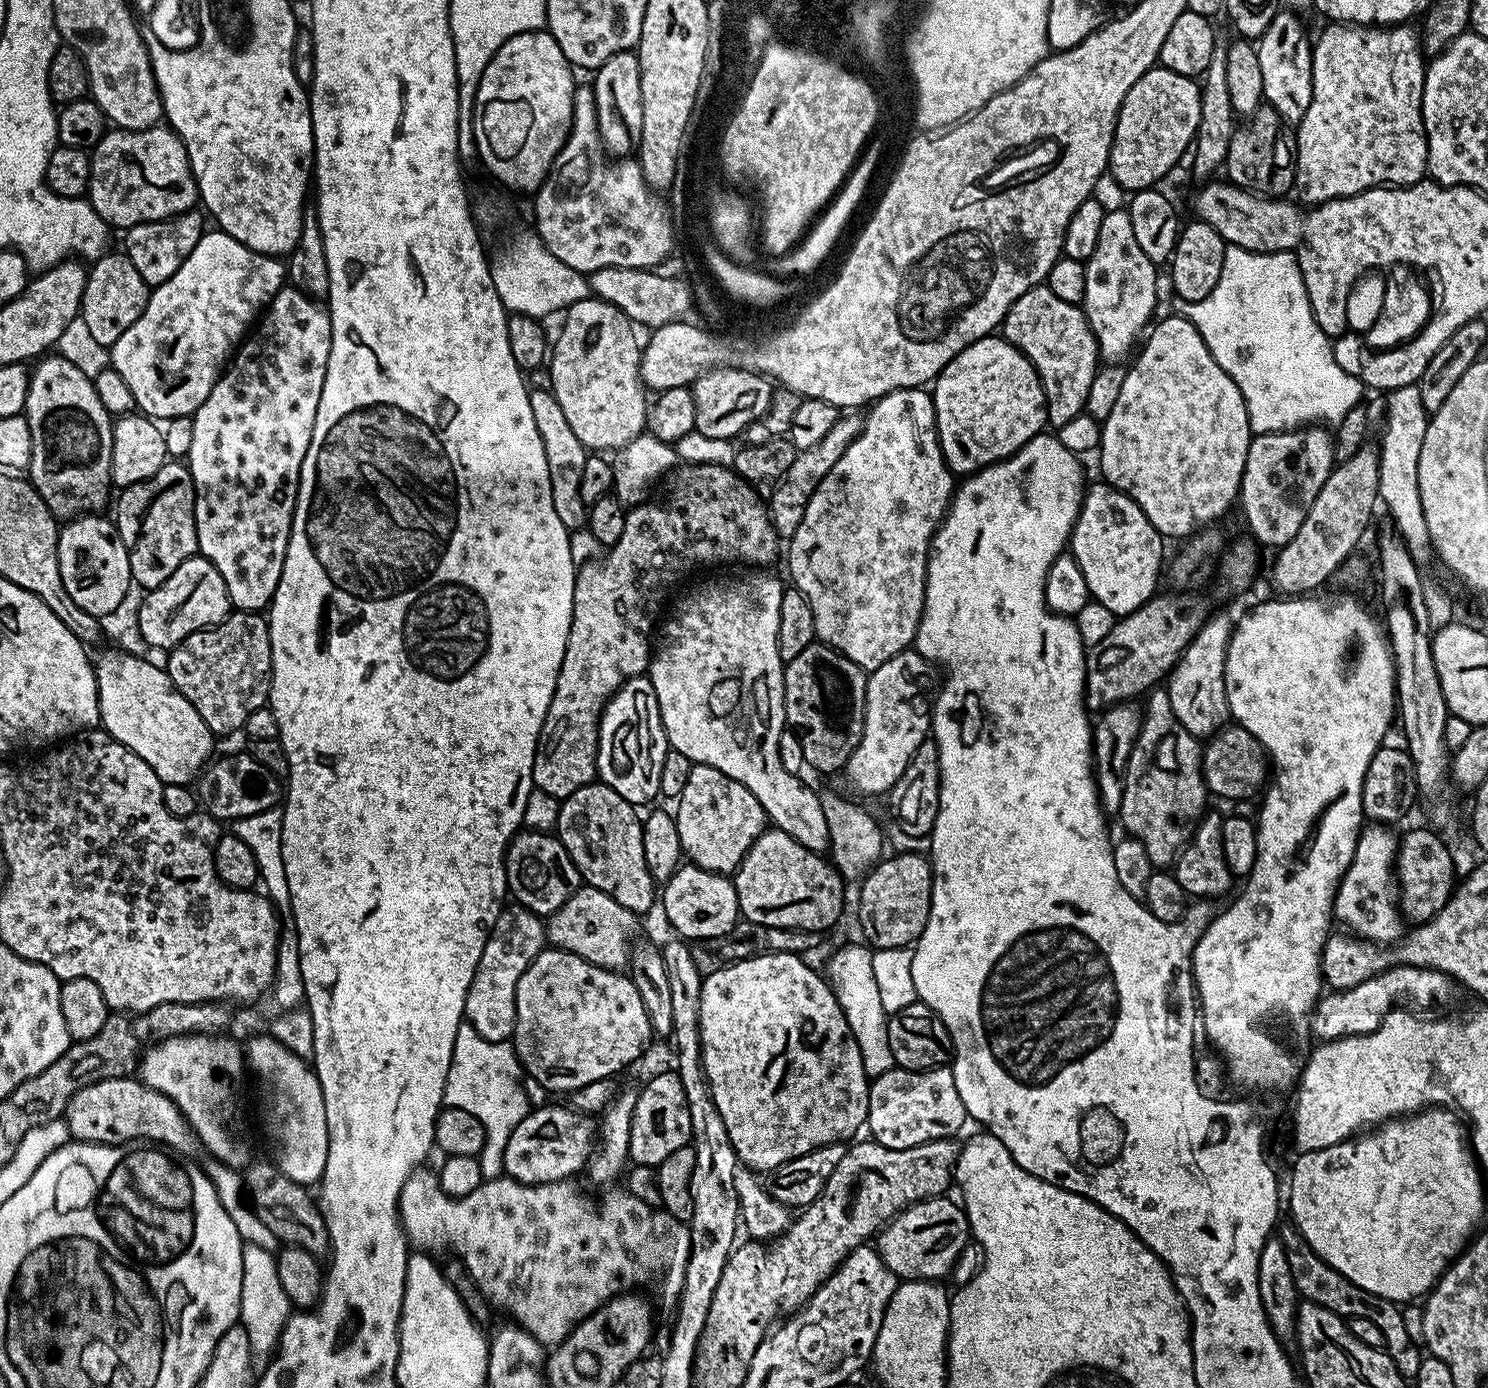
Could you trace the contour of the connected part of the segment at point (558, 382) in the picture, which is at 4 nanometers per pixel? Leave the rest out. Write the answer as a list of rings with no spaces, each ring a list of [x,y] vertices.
[[[589,298],[574,302],[563,313],[564,325],[560,337],[550,348],[550,369],[553,376],[552,397],[562,406],[566,422],[574,429],[578,442],[596,454],[608,454],[625,448],[631,440],[645,435],[650,396],[640,376],[641,341],[636,341],[637,329],[622,310],[610,301]]]

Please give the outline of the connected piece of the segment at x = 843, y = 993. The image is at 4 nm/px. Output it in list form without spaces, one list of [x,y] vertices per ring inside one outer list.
[[[844,944],[828,960],[827,979],[846,1014],[846,1022],[858,1042],[858,1054],[862,1054],[862,1066],[869,1078],[886,1074],[886,1070],[897,1067],[894,1050],[890,1050],[889,1012],[882,1010],[882,997],[874,979],[873,949],[860,944]]]

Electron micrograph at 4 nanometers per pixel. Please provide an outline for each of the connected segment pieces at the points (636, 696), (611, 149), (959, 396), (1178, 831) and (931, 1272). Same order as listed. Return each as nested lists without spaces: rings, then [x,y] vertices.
[[[647,675],[635,676],[625,680],[621,688],[608,699],[608,705],[600,715],[600,745],[596,751],[596,774],[599,783],[610,786],[626,798],[633,806],[641,806],[647,800],[660,796],[660,779],[662,778],[662,758],[668,753],[668,739],[662,726],[662,718],[658,710],[658,698],[654,694],[654,686]]]
[[[635,51],[619,52],[601,68],[595,69],[596,76],[590,81],[596,107],[596,121],[600,131],[601,145],[609,157],[624,158],[633,151],[634,142],[639,141],[642,130],[642,74],[640,58]]]
[[[1000,334],[966,346],[940,371],[930,393],[944,461],[960,478],[1012,456],[1048,424],[1048,403],[1038,370]]]
[[[1149,691],[1147,700],[1148,708],[1146,704],[1142,712],[1144,721],[1126,766],[1118,819],[1124,823],[1127,835],[1146,846],[1146,854],[1154,866],[1168,866],[1192,839],[1196,825],[1209,807],[1210,793],[1204,784],[1201,745],[1174,718],[1167,691]]]
[[[948,1199],[922,1200],[904,1209],[895,1220],[888,1221],[879,1233],[874,1247],[882,1262],[886,1262],[886,1266],[901,1281],[939,1281],[942,1278],[940,1276],[947,1277],[964,1248],[970,1244],[968,1216],[955,1199]]]

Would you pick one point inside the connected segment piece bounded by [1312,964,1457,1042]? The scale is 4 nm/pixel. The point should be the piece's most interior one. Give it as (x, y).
(1354, 1011)

